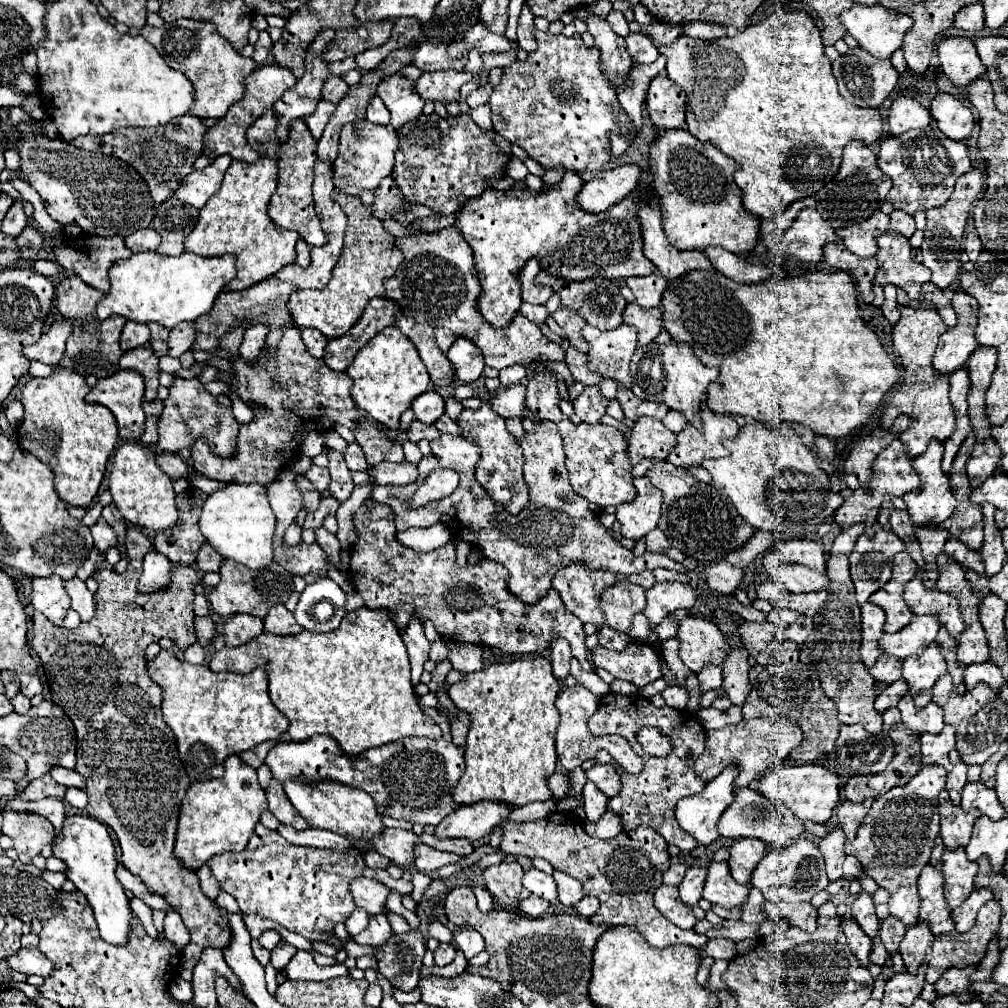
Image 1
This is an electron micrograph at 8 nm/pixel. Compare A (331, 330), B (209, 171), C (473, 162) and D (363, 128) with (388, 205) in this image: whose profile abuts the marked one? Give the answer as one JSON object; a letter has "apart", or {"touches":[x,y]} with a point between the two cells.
{"A":{"touches":[375,215]},"B":"apart","C":{"touches":[401,191]},"D":{"touches":[382,179]}}

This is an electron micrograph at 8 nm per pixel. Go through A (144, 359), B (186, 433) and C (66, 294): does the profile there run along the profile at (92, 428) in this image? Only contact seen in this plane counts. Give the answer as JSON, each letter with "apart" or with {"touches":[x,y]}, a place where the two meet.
{"A":"apart","B":"apart","C":{"touches":[72,369]}}

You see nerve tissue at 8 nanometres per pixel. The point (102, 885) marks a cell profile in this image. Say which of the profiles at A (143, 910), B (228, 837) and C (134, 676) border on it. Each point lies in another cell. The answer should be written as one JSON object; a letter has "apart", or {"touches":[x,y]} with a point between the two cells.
{"A":{"touches":[131,909]},"B":"apart","C":{"touches":[98,821]}}

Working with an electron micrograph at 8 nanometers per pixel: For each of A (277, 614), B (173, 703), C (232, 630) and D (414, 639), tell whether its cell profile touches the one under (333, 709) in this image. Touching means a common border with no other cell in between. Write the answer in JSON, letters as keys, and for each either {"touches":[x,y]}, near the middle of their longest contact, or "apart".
{"A":{"touches":[283,635]},"B":{"touches":[267,686]},"C":{"touches":[244,643]},"D":{"touches":[408,658]}}

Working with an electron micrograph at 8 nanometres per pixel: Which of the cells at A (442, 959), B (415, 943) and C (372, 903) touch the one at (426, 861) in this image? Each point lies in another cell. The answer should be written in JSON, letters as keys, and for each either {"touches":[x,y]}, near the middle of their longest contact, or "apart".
{"A":"apart","B":"apart","C":"apart"}

